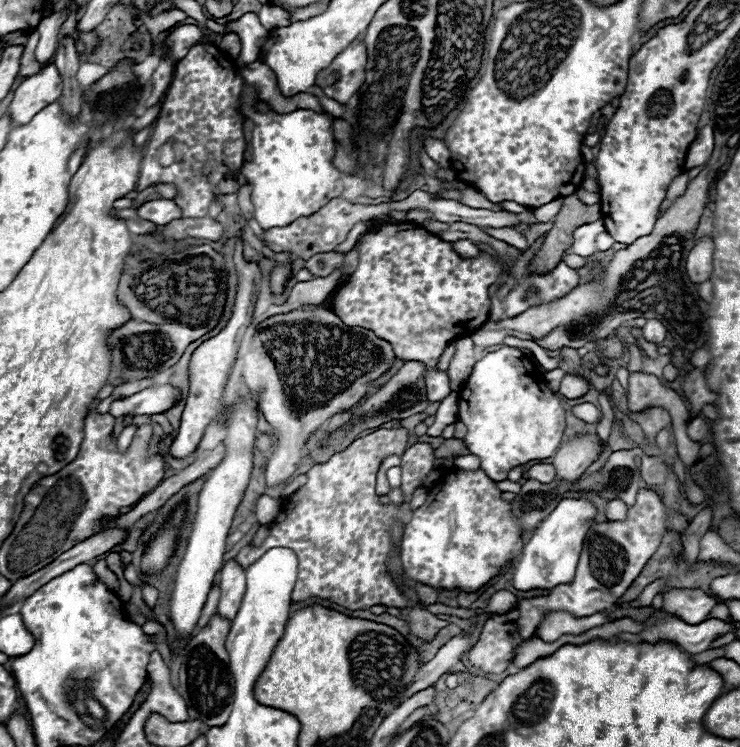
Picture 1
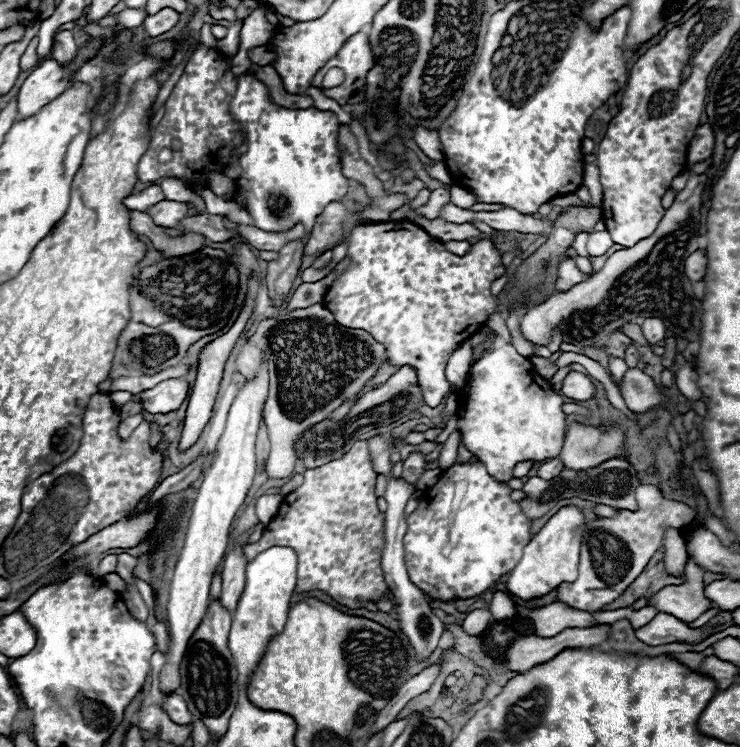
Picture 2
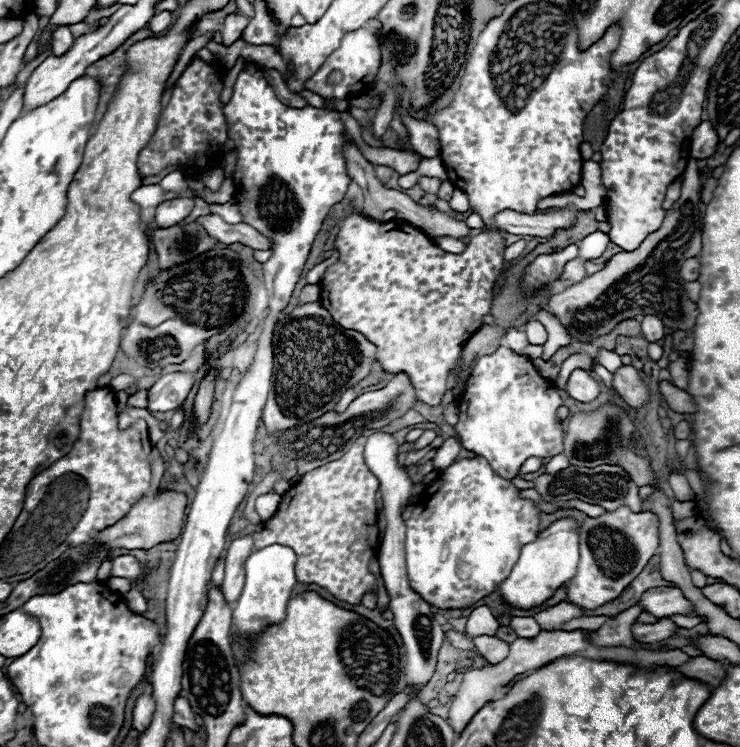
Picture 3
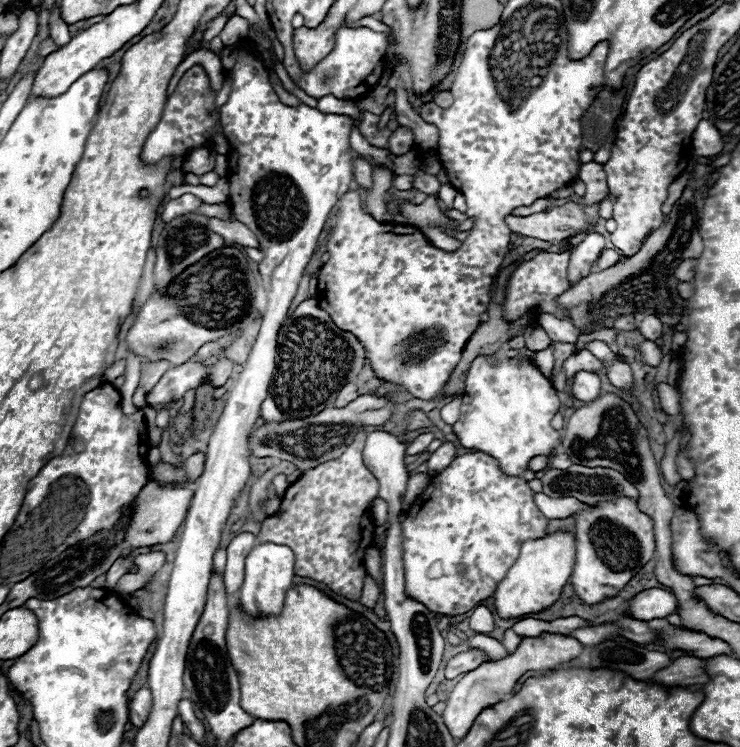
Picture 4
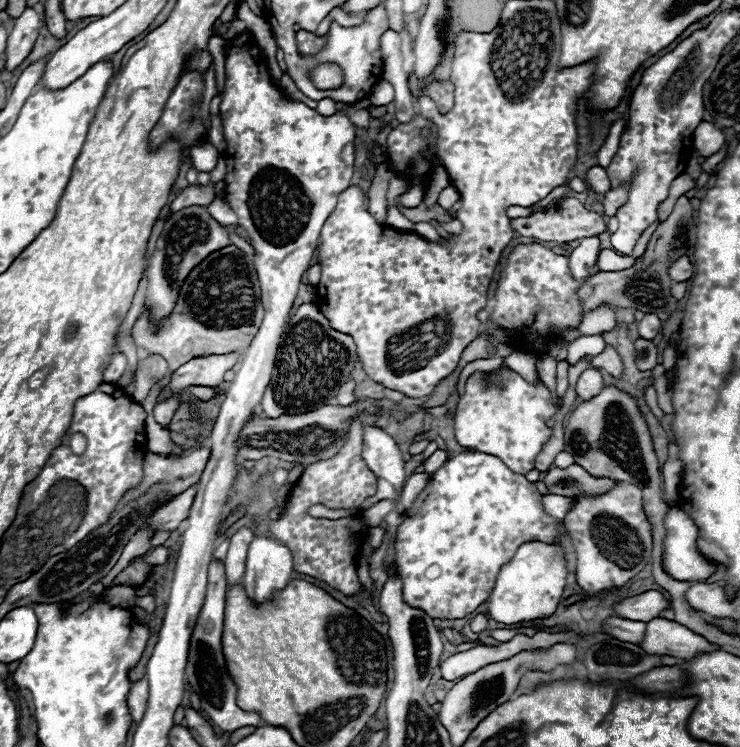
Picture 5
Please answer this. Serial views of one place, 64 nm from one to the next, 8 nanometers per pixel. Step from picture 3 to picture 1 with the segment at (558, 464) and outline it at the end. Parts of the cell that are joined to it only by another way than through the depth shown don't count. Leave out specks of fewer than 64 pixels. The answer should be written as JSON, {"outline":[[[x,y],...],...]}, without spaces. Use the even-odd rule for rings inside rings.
{"outline":[[[534,464],[530,470],[528,470],[528,478],[532,480],[540,480],[540,482],[552,482],[556,476],[556,470],[552,464]]]}

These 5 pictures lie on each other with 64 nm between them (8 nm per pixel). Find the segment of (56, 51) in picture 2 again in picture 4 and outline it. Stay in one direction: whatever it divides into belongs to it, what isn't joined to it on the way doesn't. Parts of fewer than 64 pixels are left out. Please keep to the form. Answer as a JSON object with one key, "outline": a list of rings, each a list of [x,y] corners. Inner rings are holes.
{"outline":[[[58,6],[50,10],[50,38],[56,42],[58,48],[62,48],[64,44],[68,44],[68,40],[72,40],[68,32],[68,24],[62,20]]]}

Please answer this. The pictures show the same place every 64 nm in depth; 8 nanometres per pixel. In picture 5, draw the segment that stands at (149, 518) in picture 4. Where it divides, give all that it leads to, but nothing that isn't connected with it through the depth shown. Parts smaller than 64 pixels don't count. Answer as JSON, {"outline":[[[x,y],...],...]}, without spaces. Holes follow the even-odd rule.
{"outline":[[[188,488],[184,490],[180,496],[176,496],[174,500],[170,500],[168,504],[160,506],[152,518],[146,522],[146,526],[152,526],[156,532],[158,530],[176,530],[180,526],[180,522],[184,522],[190,514],[190,508],[192,508],[192,502],[194,502],[194,496],[196,496],[196,488]]]}

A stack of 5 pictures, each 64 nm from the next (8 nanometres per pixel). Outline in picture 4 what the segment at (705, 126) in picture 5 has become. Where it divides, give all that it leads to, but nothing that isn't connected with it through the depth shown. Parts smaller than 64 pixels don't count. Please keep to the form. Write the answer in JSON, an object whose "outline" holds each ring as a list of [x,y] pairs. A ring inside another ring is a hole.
{"outline":[[[702,120],[692,134],[692,146],[696,156],[714,156],[722,152],[724,140],[720,130],[714,124],[710,124],[708,120]]]}

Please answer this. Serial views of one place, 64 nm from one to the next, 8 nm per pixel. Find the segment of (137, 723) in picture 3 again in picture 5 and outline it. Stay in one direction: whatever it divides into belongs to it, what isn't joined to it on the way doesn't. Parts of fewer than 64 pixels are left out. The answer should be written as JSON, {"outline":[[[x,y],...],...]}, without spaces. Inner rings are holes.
{"outline":[[[146,678],[130,682],[130,692],[126,696],[126,702],[132,714],[132,720],[140,722],[140,716],[144,716],[144,708],[148,702],[148,680]]]}

